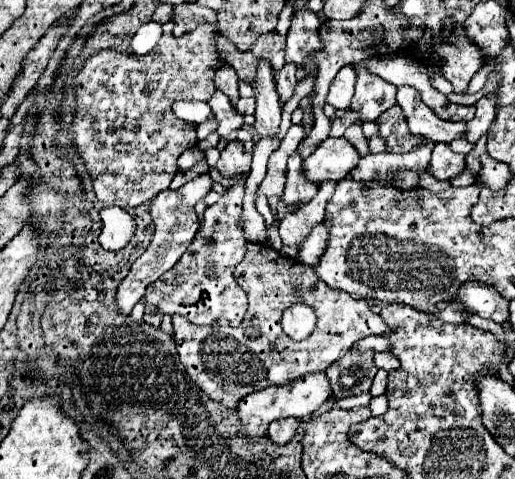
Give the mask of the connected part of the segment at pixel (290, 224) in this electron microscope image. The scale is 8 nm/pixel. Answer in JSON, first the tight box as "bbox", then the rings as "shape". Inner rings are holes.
{"bbox":[279,180,337,248],"shape":[[[325,180],[319,184],[319,192],[311,202],[305,202],[297,208],[297,212],[287,214],[281,224],[279,224],[279,236],[283,240],[285,246],[297,246],[301,248],[301,244],[305,242],[305,238],[311,234],[311,230],[323,222],[323,210],[327,206],[327,202],[331,200],[335,188],[337,188],[337,180]]]}

